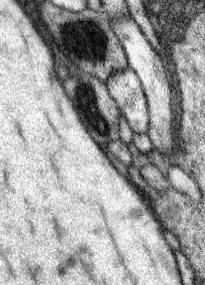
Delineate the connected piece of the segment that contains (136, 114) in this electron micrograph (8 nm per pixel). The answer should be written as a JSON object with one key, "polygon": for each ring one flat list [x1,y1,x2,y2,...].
{"polygon":[[130,67,116,70,106,80,108,92,134,134,148,134,149,112,140,79]]}

